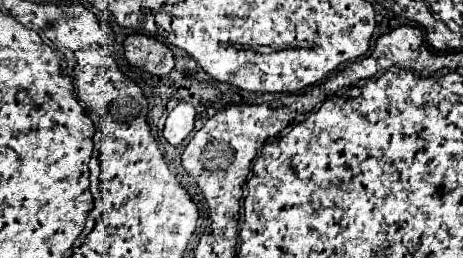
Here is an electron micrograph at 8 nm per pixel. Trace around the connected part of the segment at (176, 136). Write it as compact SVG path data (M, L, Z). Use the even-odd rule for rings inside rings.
M184 101L178 103L166 119L166 127L164 127L166 141L172 145L182 143L188 137L188 133L194 129L194 115L196 111L190 103L184 103Z

